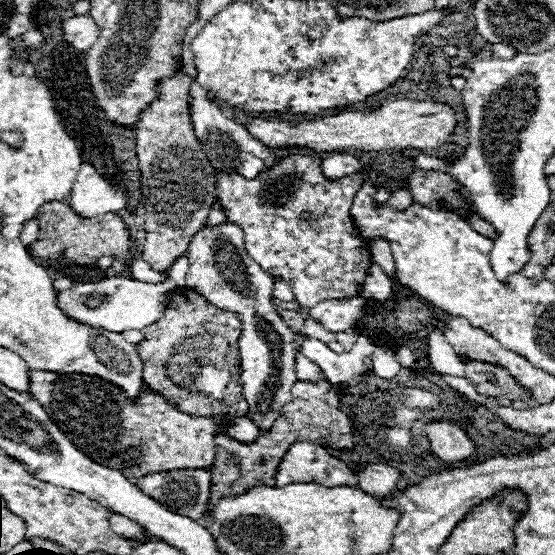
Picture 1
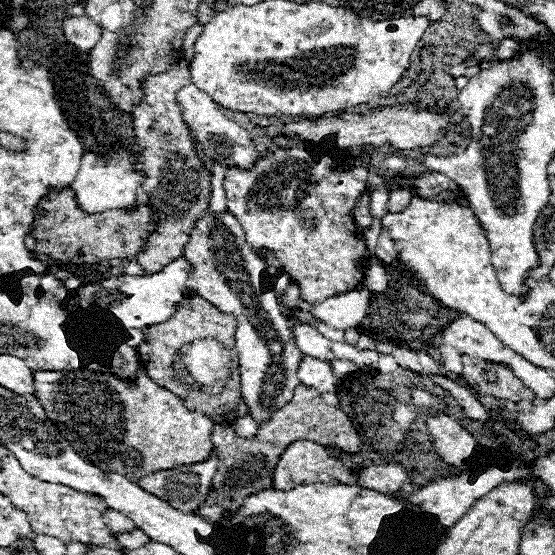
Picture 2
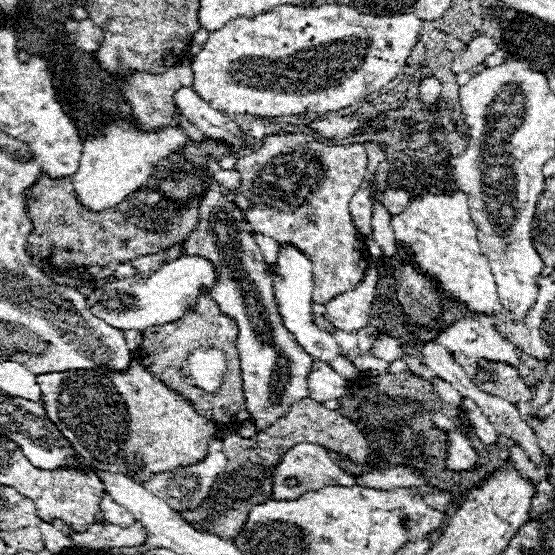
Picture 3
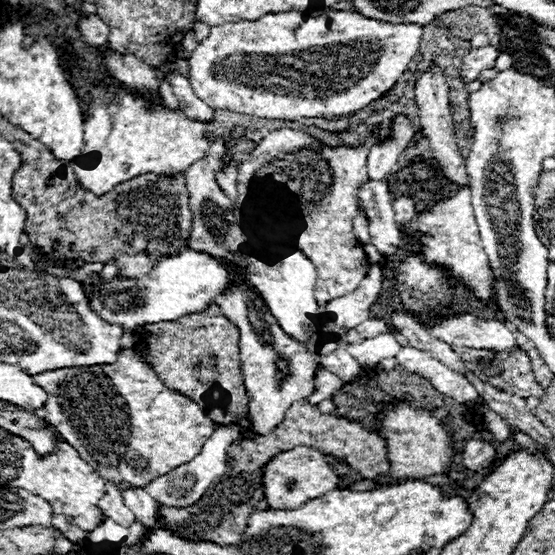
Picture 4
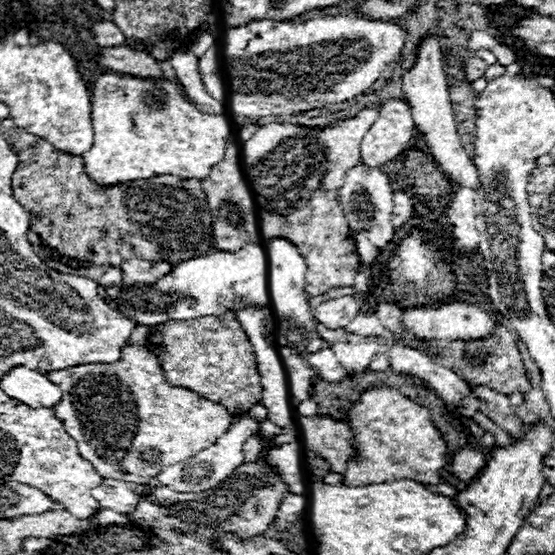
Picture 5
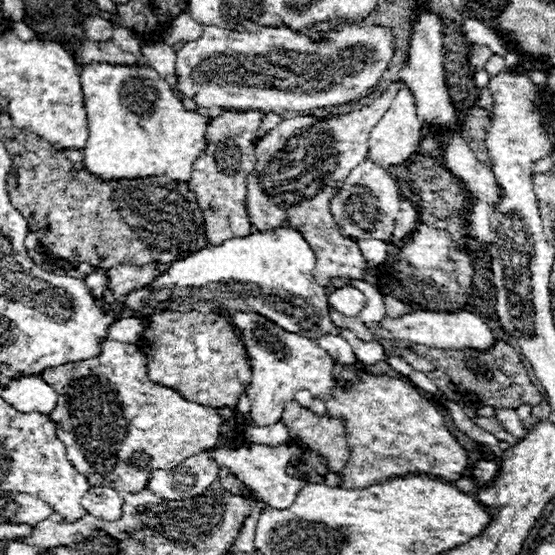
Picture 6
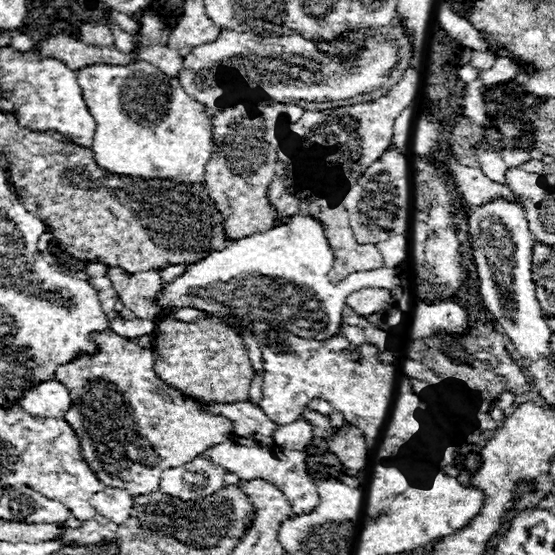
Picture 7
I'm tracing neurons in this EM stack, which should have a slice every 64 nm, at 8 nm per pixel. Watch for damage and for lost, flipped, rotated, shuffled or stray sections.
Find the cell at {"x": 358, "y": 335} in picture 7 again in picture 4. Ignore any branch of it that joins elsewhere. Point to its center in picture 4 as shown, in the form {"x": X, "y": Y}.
{"x": 372, "y": 352}

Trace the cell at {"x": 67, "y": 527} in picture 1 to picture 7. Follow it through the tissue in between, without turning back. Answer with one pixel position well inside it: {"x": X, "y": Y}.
{"x": 0, "y": 451}

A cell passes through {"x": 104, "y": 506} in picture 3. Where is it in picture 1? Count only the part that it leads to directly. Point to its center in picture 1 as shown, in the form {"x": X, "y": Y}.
{"x": 122, "y": 525}

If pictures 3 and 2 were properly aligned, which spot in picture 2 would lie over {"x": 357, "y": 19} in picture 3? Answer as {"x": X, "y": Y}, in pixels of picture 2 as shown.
{"x": 355, "y": 22}

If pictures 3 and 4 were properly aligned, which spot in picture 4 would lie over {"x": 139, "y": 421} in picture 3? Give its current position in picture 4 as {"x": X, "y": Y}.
{"x": 138, "y": 423}

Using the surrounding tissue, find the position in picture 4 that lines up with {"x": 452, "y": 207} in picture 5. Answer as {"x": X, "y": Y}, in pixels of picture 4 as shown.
{"x": 456, "y": 211}

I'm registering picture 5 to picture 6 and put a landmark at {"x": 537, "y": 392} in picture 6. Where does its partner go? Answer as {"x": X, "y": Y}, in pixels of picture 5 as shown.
{"x": 530, "y": 374}

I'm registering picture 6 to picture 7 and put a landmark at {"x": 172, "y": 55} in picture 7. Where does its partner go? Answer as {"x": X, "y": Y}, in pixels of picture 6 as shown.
{"x": 163, "y": 52}

